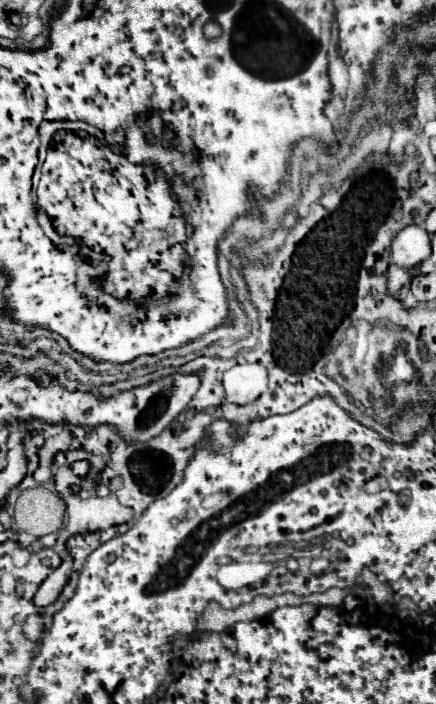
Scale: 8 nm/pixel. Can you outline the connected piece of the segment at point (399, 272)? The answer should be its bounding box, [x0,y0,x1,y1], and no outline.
[387,264,411,296]

